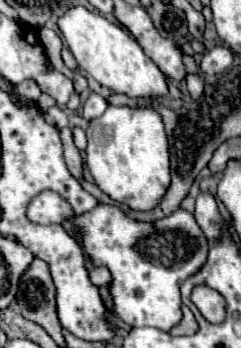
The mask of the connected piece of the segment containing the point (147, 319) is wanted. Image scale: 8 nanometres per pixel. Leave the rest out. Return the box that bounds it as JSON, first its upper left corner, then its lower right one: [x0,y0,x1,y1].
[26,190,210,332]

